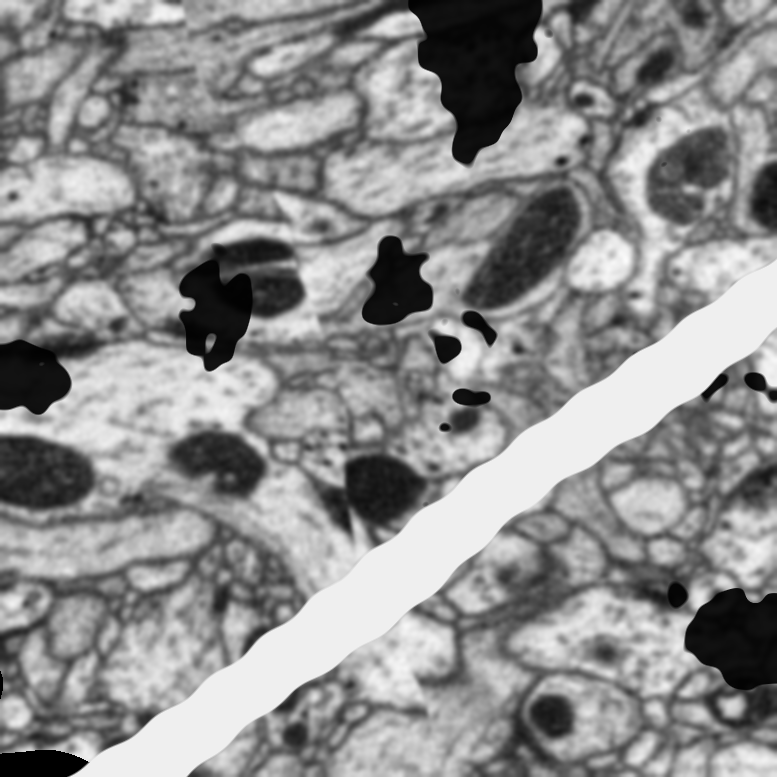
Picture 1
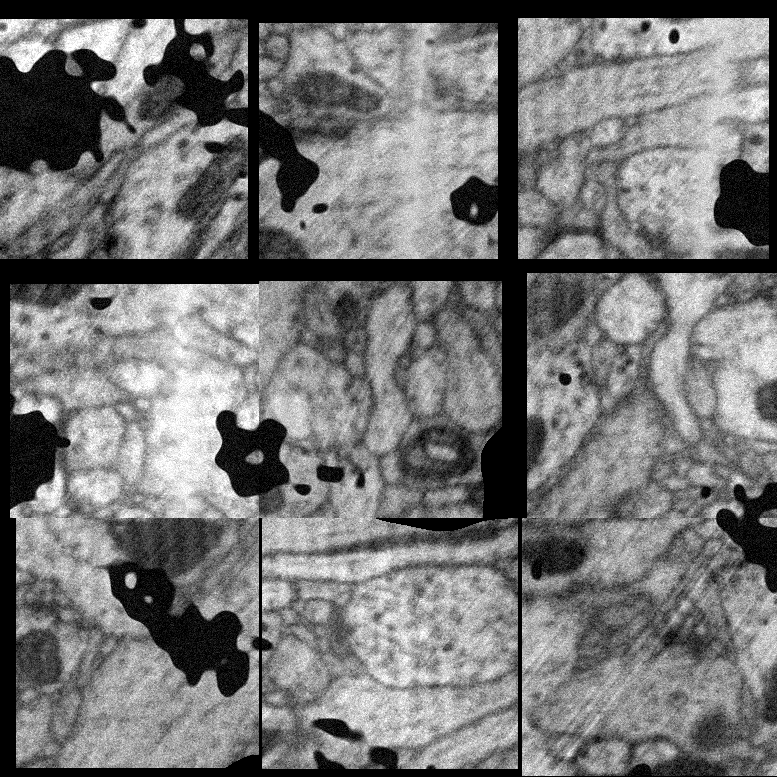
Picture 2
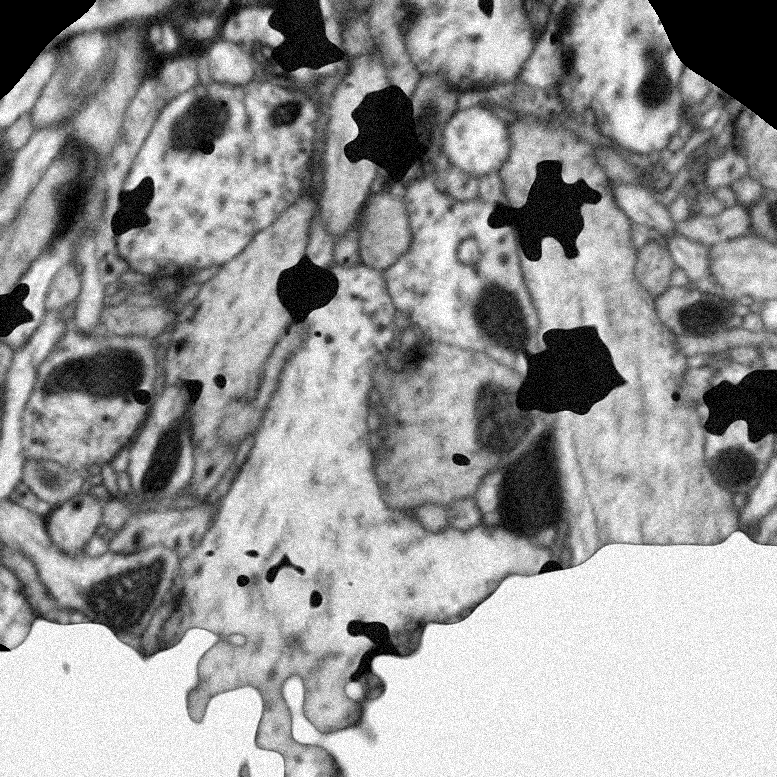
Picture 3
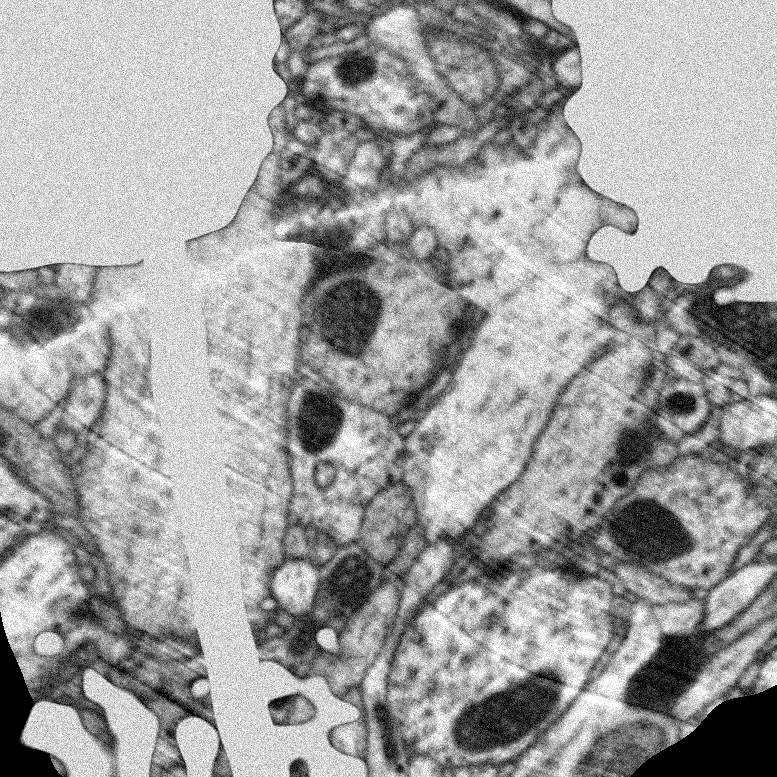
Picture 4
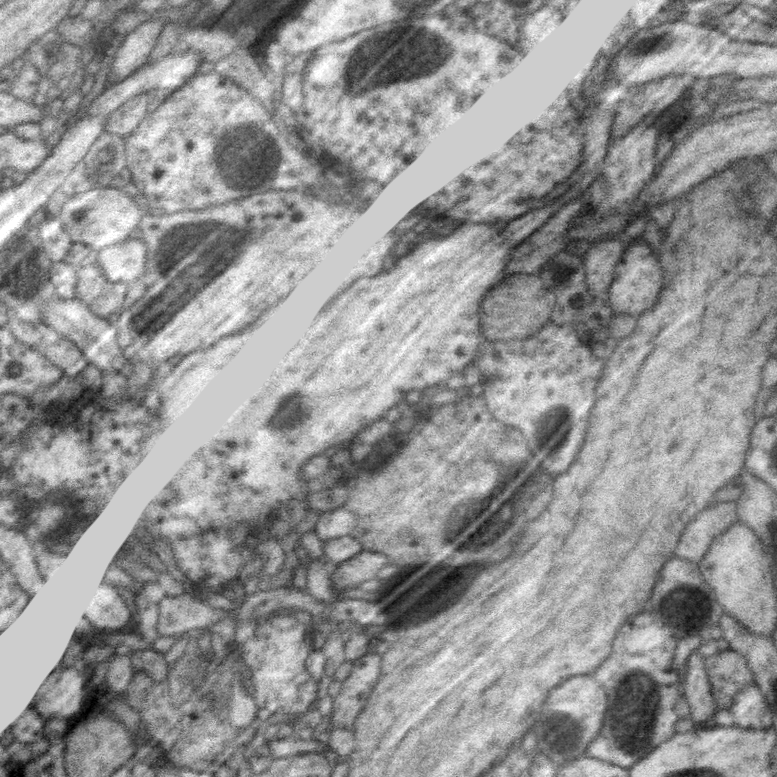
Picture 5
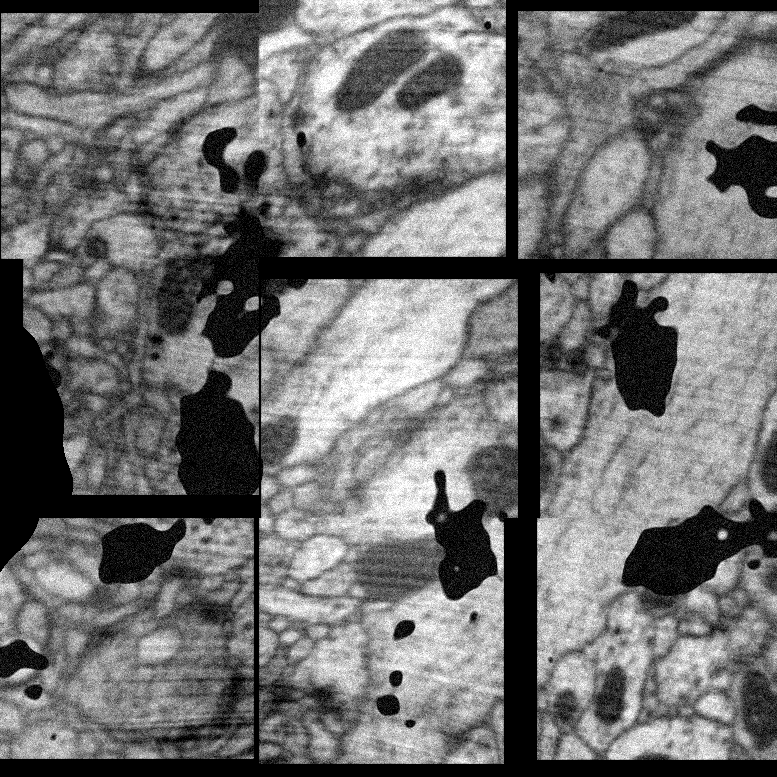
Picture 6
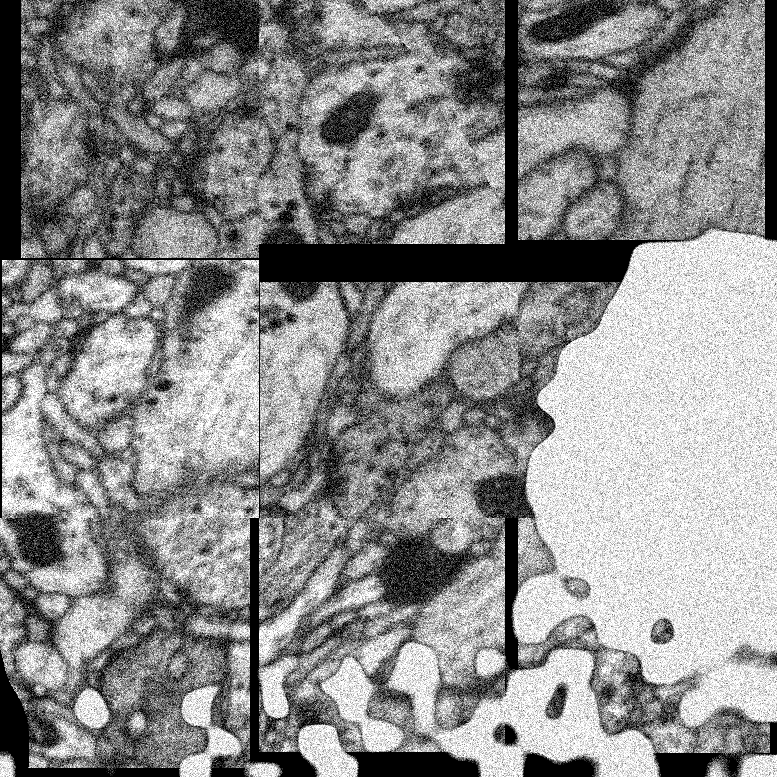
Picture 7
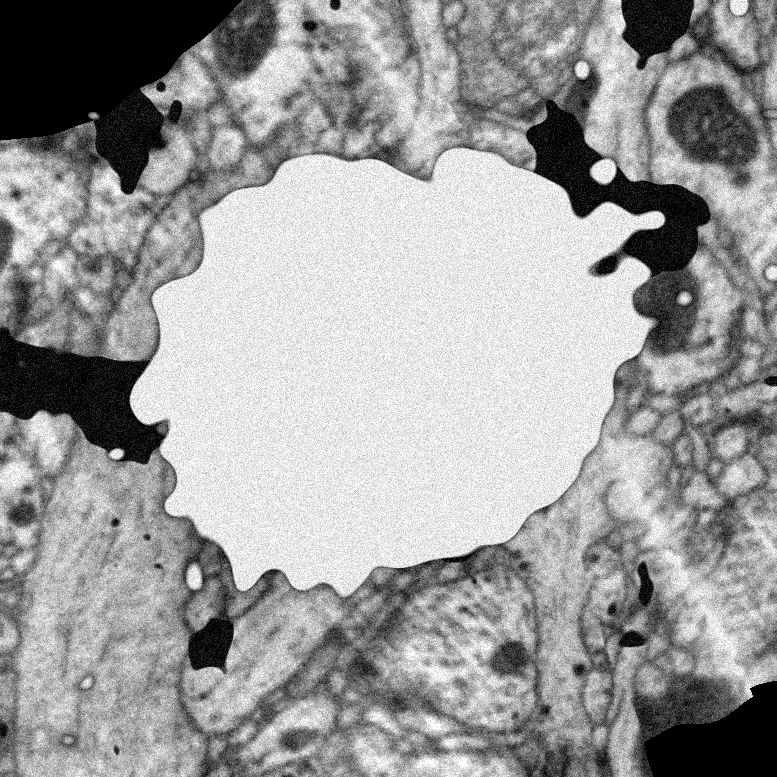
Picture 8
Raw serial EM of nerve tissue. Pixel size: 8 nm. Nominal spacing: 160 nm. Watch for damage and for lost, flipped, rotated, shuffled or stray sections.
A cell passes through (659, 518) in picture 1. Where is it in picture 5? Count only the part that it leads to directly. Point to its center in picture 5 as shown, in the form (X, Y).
(707, 525)

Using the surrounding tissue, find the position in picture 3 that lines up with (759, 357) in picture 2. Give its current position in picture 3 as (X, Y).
(605, 82)

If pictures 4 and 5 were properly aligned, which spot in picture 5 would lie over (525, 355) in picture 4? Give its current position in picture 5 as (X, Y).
(298, 396)

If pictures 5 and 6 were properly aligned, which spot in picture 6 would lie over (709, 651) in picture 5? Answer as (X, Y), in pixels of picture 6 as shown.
(678, 631)

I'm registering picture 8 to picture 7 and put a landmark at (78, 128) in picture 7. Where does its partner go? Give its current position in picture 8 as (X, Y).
(750, 537)

